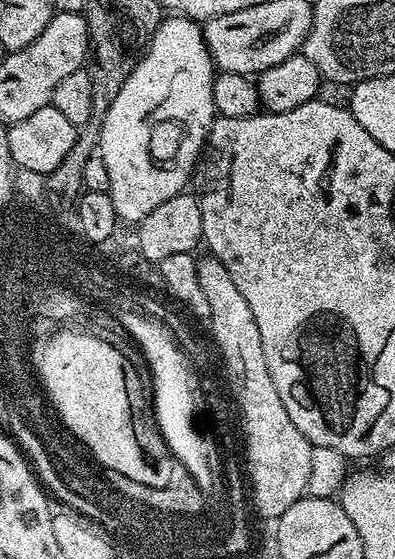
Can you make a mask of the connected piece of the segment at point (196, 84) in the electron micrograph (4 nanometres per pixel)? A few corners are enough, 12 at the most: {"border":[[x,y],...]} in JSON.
{"border":[[165,17],[100,122],[121,223],[193,181],[218,117],[201,23]]}

